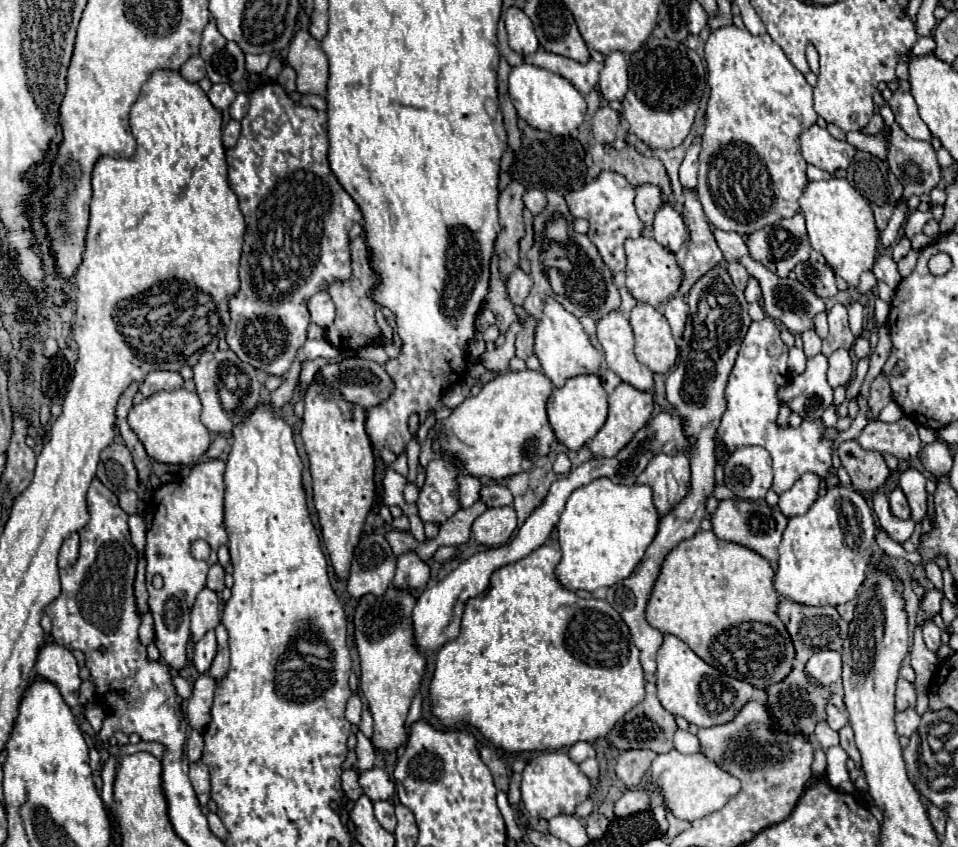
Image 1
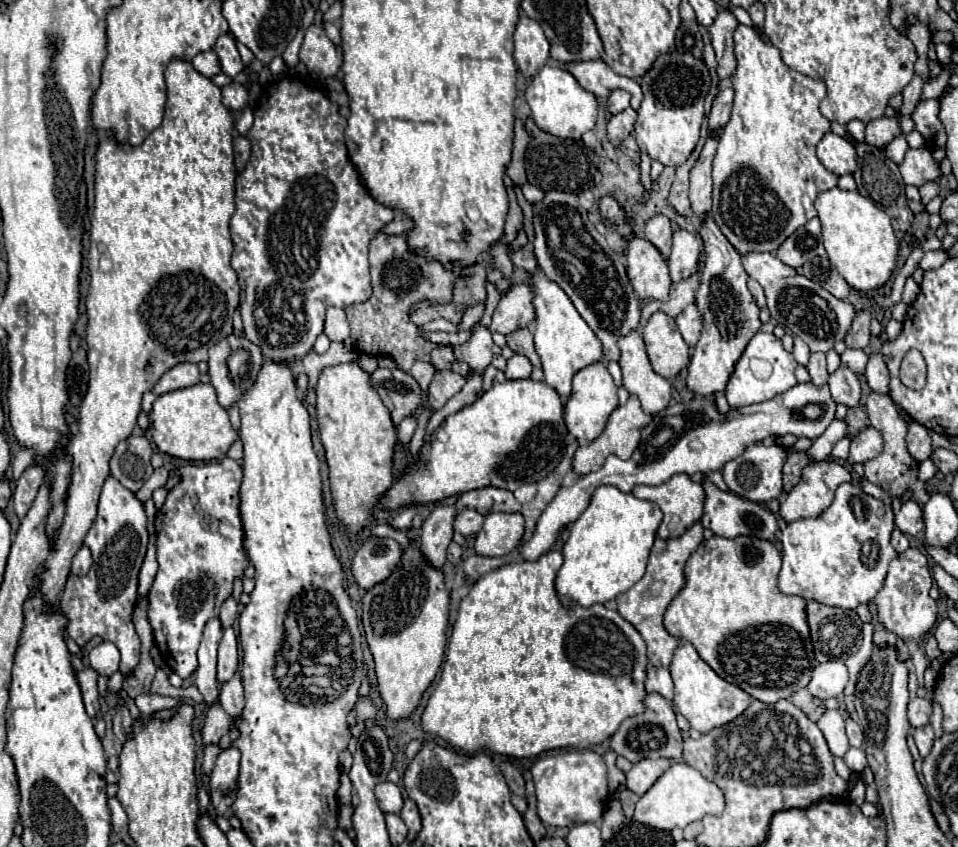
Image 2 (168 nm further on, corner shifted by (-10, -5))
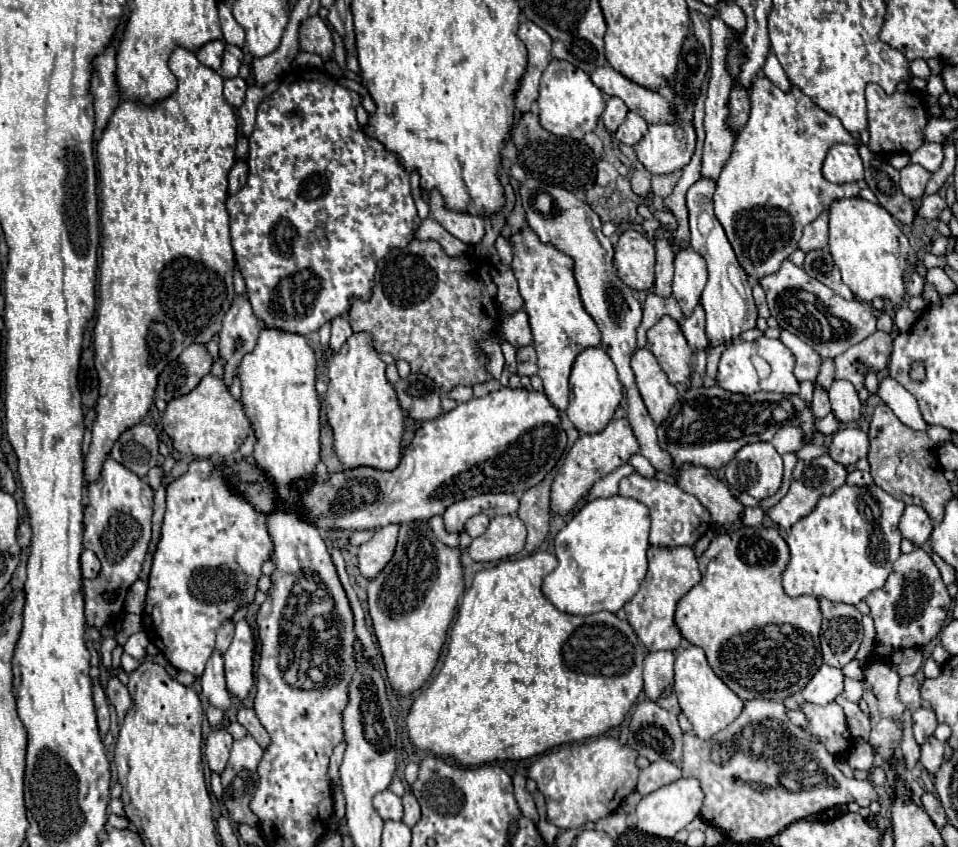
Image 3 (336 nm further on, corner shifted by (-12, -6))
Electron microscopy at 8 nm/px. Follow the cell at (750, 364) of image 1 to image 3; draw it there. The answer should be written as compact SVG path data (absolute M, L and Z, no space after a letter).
M758 338L754 342L738 342L730 344L720 356L718 364L718 384L734 394L754 394L754 392L782 392L782 394L798 394L800 384L792 374L796 360L792 352L780 342L772 338Z

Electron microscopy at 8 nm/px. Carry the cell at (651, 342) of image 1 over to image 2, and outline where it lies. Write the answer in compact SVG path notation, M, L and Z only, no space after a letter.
M654 313L646 323L642 337L650 363L658 375L674 379L690 363L690 349L682 341L676 321L666 313Z

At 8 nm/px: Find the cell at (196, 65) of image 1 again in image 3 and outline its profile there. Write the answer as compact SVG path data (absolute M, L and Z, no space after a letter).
M214 40L214 42L208 42L206 46L202 46L198 52L196 52L196 58L212 68L212 70L220 70L220 64L222 64L222 54L224 54L224 42L222 40Z

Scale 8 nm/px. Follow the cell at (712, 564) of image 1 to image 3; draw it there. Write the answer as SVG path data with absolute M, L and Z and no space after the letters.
M742 526L740 530L736 530L734 534L716 534L714 540L710 542L708 550L698 558L700 564L700 574L702 580L684 596L680 598L678 606L676 606L676 616L674 622L680 630L680 634L694 646L700 646L708 658L708 664L712 666L712 670L716 670L716 676L724 678L724 684L734 690L742 700L754 700L754 698L766 698L766 700L776 700L782 702L788 696L804 690L804 686L812 680L812 674L816 674L816 670L822 666L822 654L820 654L820 606L818 600L814 596L798 596L792 598L784 592L782 588L782 572L788 564L790 558L790 550L788 544L784 542L784 538L778 534L778 530L774 528L752 528L752 526Z

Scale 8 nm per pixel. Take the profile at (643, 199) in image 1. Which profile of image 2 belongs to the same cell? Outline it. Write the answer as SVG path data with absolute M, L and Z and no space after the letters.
M656 215L646 223L646 239L658 247L664 259L670 257L672 247L672 223L664 215Z

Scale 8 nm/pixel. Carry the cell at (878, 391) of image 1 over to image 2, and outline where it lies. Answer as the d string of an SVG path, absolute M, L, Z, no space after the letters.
M870 393L868 401L866 401L866 409L868 409L868 417L874 429L878 429L882 433L884 439L884 449L876 459L870 459L864 463L864 471L866 471L866 479L878 487L882 487L890 497L902 497L904 491L912 491L912 499L924 507L926 501L930 499L928 493L928 483L918 479L918 461L908 453L906 447L906 433L908 433L908 425L898 417L898 411L894 409L894 403L890 401L890 397L882 397L878 393Z

